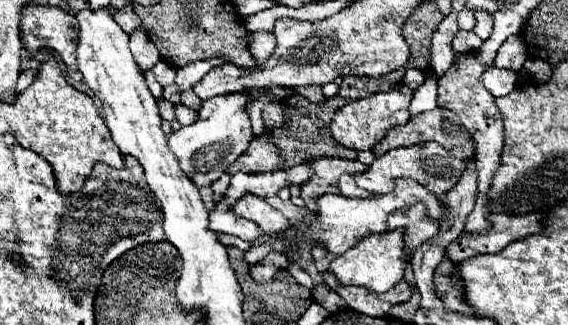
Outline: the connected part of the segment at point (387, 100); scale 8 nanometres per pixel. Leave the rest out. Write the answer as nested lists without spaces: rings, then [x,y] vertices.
[[[398,85],[396,89],[390,89],[388,93],[374,93],[372,97],[350,101],[336,111],[330,133],[340,145],[348,149],[356,149],[356,151],[372,149],[384,137],[386,129],[394,125],[404,125],[410,119],[410,113],[408,113],[410,99],[412,99],[412,89],[408,89],[406,85]]]

